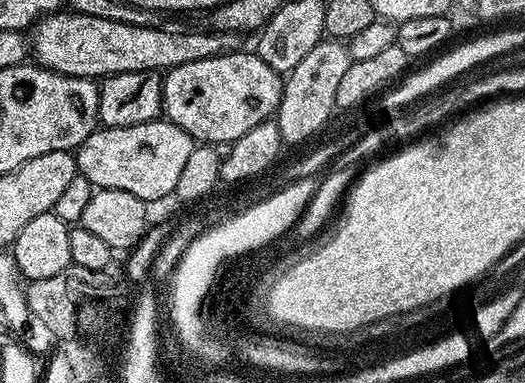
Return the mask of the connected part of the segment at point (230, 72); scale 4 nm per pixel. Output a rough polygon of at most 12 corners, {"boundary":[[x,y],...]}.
{"boundary":[[255,52],[173,66],[164,117],[201,144],[270,121],[282,75]]}

